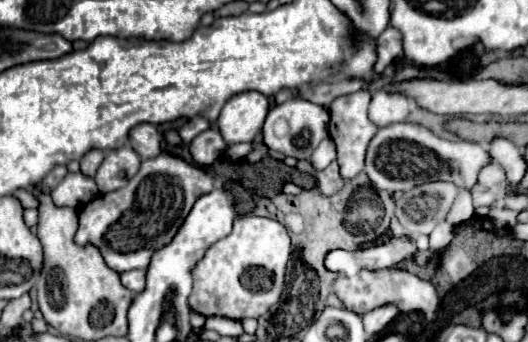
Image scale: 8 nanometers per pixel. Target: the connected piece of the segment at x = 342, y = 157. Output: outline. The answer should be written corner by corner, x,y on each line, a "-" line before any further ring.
361,89
361,91
349,93
349,95
341,95
329,105
329,113
331,113
329,135
337,145
337,163
341,167
341,177
345,177
345,179
353,179
355,175
359,175
363,171
367,145
373,139
373,135
377,133
377,127
367,117
369,101
371,101
371,93

